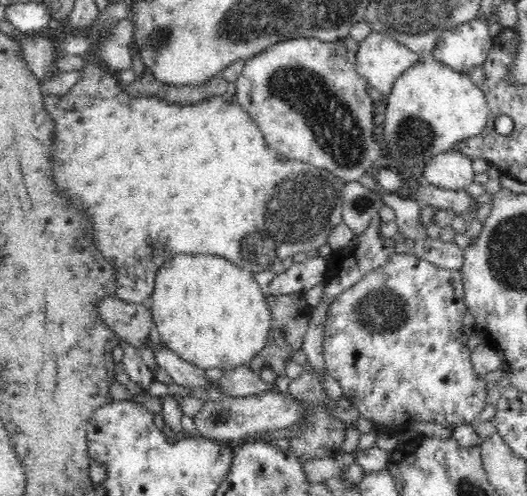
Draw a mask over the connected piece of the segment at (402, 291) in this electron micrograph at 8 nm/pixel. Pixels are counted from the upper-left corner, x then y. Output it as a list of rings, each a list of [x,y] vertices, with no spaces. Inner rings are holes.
[[[396,252],[385,261],[385,265],[369,271],[365,277],[353,285],[350,289],[343,291],[329,308],[326,315],[324,327],[324,340],[322,343],[324,351],[325,369],[340,384],[345,398],[351,405],[361,413],[361,417],[372,421],[377,435],[402,436],[404,432],[412,432],[417,423],[433,421],[443,427],[455,427],[465,424],[476,424],[479,414],[487,404],[487,392],[492,384],[485,380],[479,380],[478,374],[474,370],[474,365],[470,359],[472,351],[461,343],[463,337],[463,317],[465,317],[467,307],[464,301],[464,284],[461,270],[441,269],[440,266],[433,265],[430,261],[421,259],[417,254],[397,254]],[[392,423],[397,424],[398,430],[392,427]]]

